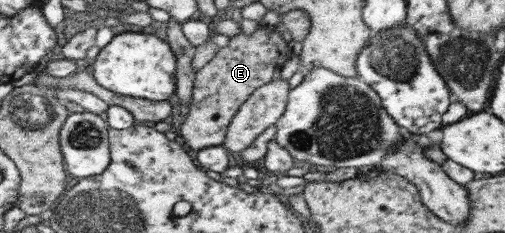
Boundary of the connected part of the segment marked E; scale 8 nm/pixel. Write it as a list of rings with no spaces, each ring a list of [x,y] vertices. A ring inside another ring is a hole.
[[[260,26],[249,35],[242,32],[231,35],[227,45],[217,47],[209,62],[194,72],[191,98],[179,128],[185,145],[196,152],[222,145],[229,121],[241,103],[256,88],[271,81],[273,72],[292,55],[281,33],[272,27]]]

